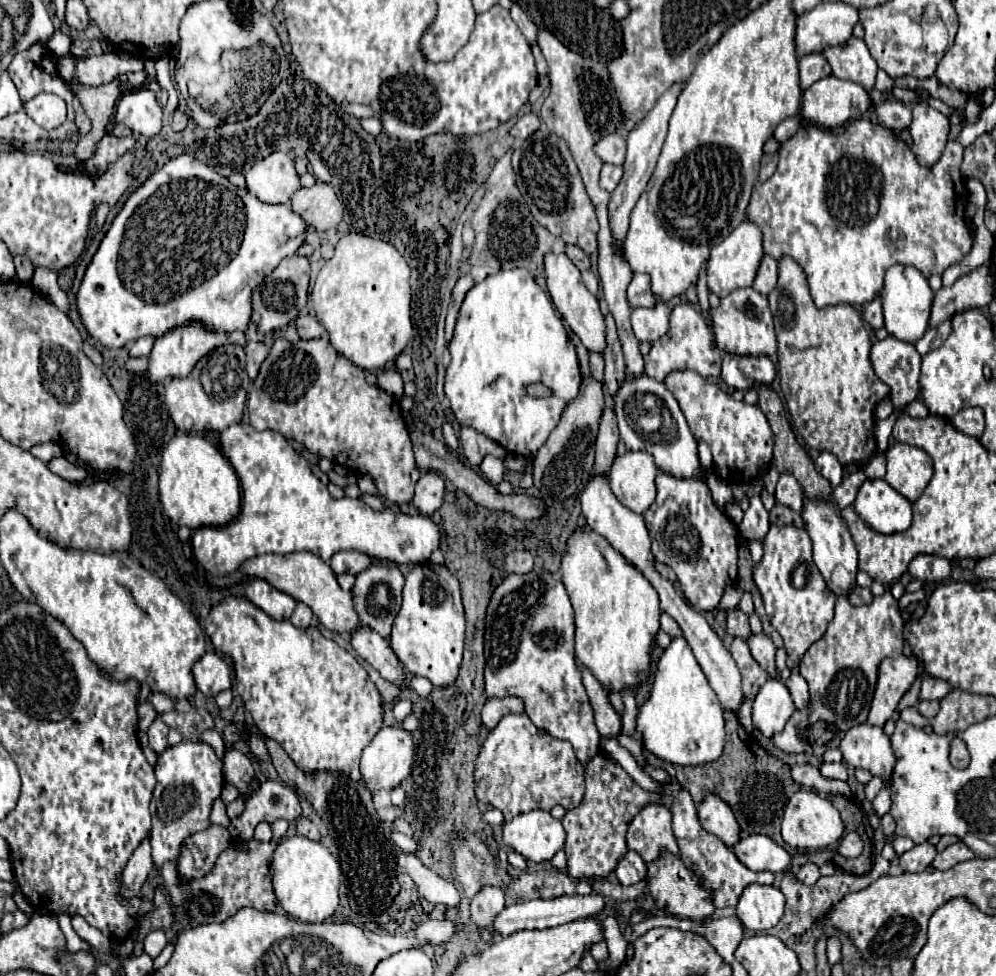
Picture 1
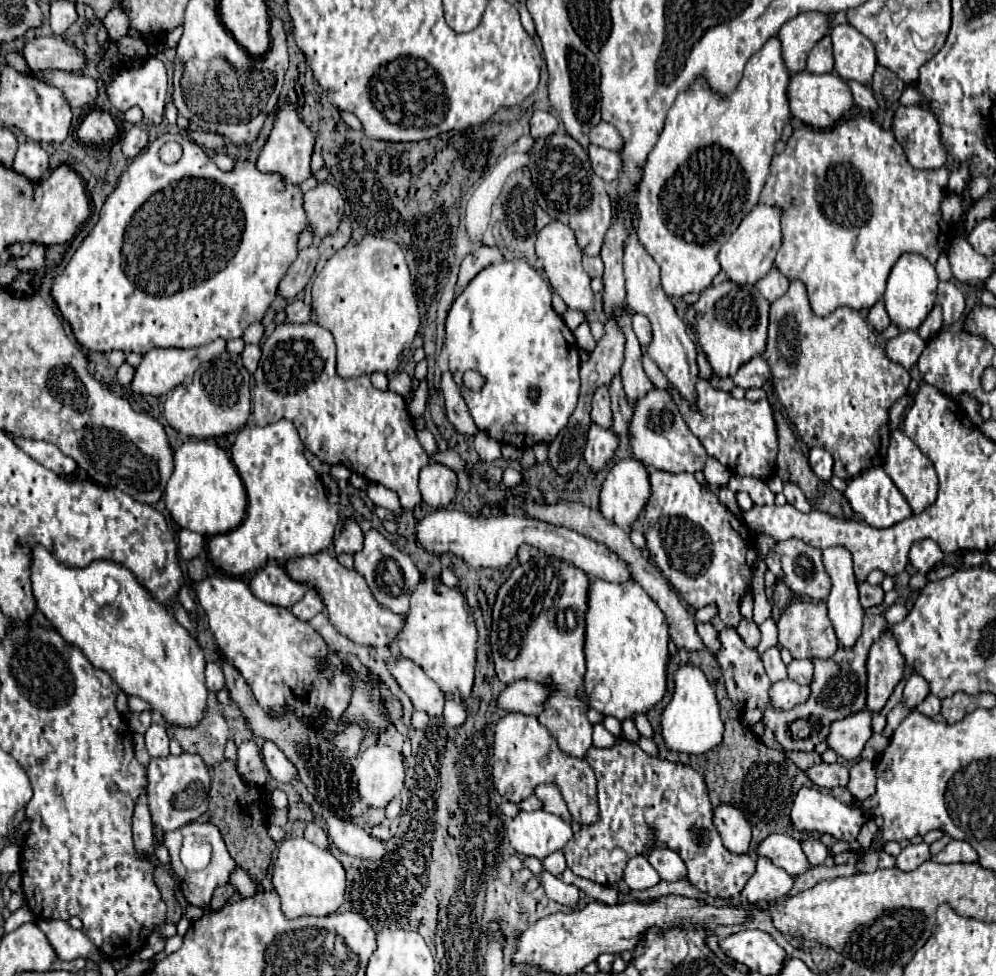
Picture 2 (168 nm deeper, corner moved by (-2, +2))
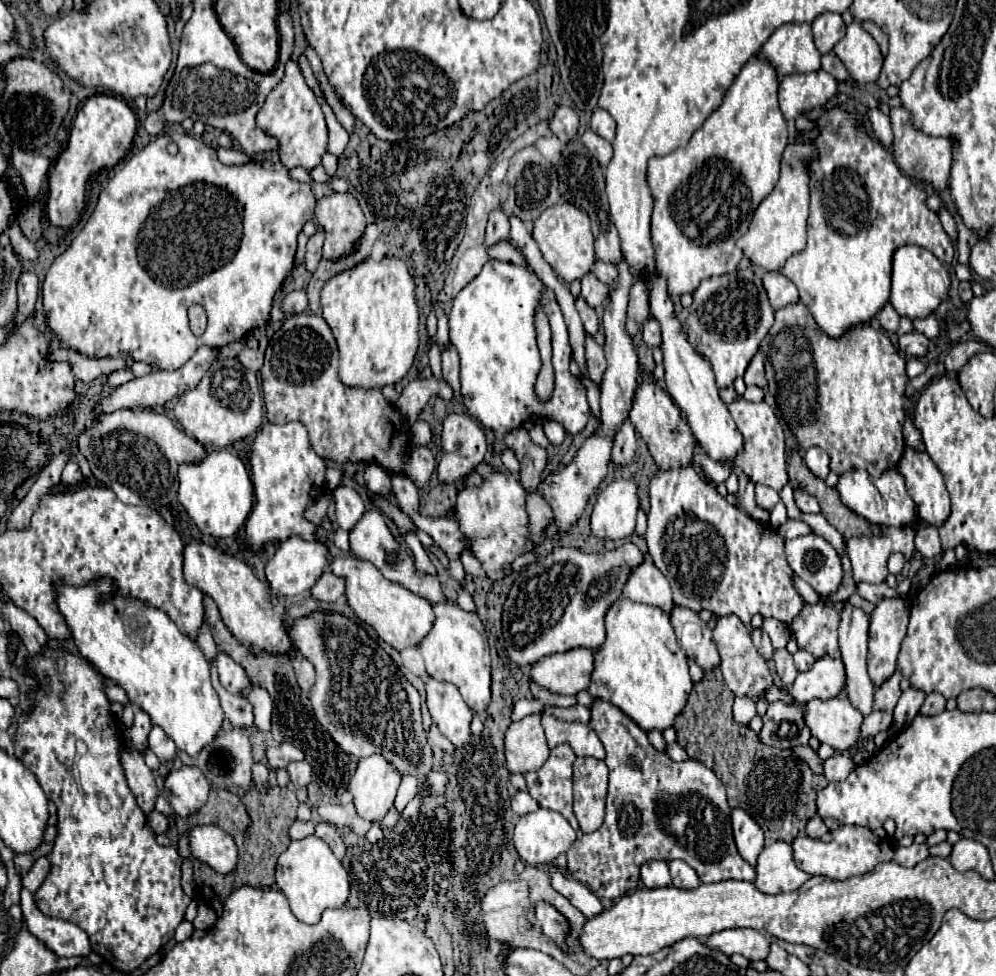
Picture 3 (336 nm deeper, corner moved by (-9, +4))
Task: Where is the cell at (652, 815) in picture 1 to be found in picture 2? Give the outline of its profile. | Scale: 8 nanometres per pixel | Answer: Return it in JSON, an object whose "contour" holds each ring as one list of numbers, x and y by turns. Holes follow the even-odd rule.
{"contour":[[654,848,648,854,648,862,656,868,660,878,666,882,676,882,676,880,686,876,686,864,670,848]]}

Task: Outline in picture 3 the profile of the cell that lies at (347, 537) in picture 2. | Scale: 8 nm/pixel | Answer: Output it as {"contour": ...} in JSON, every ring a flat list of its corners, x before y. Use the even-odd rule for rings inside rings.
{"contour":[[339,486,335,492,335,514,337,514,337,524,343,530,353,530,355,524,361,520,365,506,361,496,349,488,349,486]]}

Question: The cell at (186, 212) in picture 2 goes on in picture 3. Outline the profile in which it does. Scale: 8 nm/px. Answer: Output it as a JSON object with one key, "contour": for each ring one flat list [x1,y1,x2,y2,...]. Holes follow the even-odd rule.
{"contour":[[167,132,157,136,151,144,147,144,143,150,139,150,135,156,131,156,123,168,113,176,113,180,107,184,107,188,101,192,99,202,83,230,77,234,77,238,71,242,71,246,55,258,51,264,45,282,43,282,43,306,47,314,47,324,57,336,67,342,71,348,85,356,131,356,133,360,143,360,151,366,159,366,163,370,177,370,181,368,199,346,225,346,233,340,239,340,247,336,253,328,261,326,273,306,273,294,283,284,285,276,289,274,293,260,295,260,295,248,297,248,297,236,305,222,313,218,315,212,315,196,311,190,311,184,299,182,291,178,289,168,285,168,281,162,273,162,269,158,265,160,249,160,241,166,225,166,219,162,217,152,207,146,201,138,195,138,185,132],[175,140,179,144,179,152,171,156,167,152,167,142],[191,304,201,304,207,312,209,324,203,336,191,336,189,320,187,320,187,308]]}

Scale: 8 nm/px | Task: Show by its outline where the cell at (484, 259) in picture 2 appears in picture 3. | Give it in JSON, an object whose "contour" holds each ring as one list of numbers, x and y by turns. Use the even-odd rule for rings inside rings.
{"contour":[[495,210,489,216,487,234,485,234,485,248,499,244,499,242,509,242,509,220,501,210]]}

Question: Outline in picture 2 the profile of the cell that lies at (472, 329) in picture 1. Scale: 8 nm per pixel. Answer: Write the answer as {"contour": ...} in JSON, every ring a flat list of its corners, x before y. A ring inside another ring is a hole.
{"contour":[[504,260,478,272,476,278,470,280,470,284,464,288,464,292,456,296,452,308,448,310,444,346,450,356,450,372,454,382,460,386,478,430,486,432,498,442,518,442,518,446,552,442,576,408,580,392,578,348,570,328,564,324,562,316,554,312,550,298,552,288,540,272,522,260],[466,370,476,370,486,380,480,392,474,392,462,384,462,374],[536,386,540,388,540,398,538,402,530,402,528,394]]}

